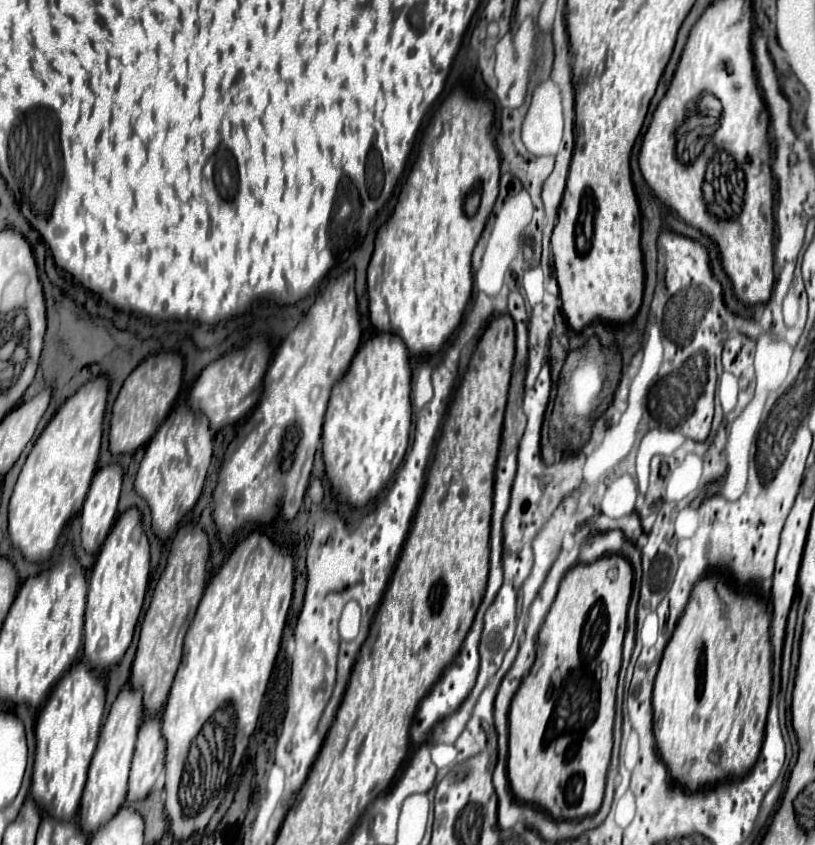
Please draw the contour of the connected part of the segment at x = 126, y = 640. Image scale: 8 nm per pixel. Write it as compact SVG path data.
M128 508L120 514L110 538L102 544L96 556L94 568L90 570L88 602L86 602L86 624L84 624L84 662L94 670L102 672L116 666L128 650L136 620L142 612L150 574L150 544L144 536L142 516L138 508Z

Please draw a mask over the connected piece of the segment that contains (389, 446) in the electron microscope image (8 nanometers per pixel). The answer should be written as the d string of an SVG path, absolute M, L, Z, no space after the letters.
M374 334L358 348L342 382L334 384L322 426L326 476L352 506L370 502L406 456L412 426L410 356L396 334Z

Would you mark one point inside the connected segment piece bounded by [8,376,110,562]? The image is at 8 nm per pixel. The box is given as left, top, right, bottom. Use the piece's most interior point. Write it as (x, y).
(54, 480)

